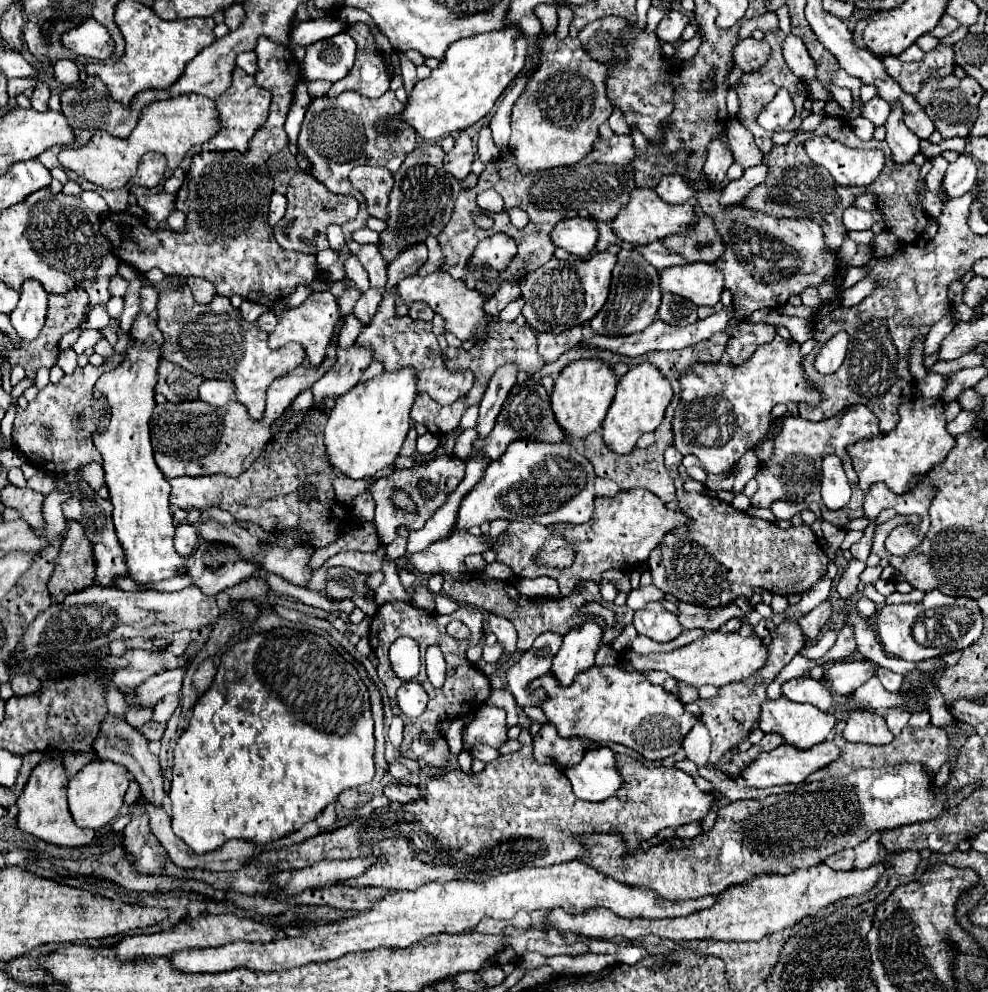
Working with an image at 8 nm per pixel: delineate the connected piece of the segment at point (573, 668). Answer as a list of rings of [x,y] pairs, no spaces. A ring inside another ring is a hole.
[[[587,620],[581,626],[571,628],[563,636],[561,650],[553,658],[551,668],[551,672],[563,686],[569,686],[577,674],[587,672],[591,666],[595,666],[595,654],[601,646],[601,638],[603,628],[593,620]]]

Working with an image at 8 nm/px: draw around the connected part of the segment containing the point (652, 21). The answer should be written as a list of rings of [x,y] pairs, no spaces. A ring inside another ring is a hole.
[[[649,8],[649,14],[647,14],[647,24],[645,24],[645,28],[647,28],[647,32],[649,34],[655,34],[655,30],[657,30],[657,24],[661,22],[661,18],[667,14],[669,10],[661,10],[661,8]]]

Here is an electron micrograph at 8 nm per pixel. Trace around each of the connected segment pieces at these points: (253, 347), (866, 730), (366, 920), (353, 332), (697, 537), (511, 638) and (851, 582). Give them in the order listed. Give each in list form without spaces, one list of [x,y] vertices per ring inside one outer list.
[[[189,288],[163,290],[159,294],[159,322],[165,344],[161,356],[181,368],[203,378],[229,378],[235,384],[235,398],[247,406],[249,416],[259,420],[265,410],[265,390],[277,378],[305,360],[305,350],[297,342],[289,342],[277,350],[267,346],[267,334],[257,324],[243,320],[241,312],[231,306],[229,298],[215,296],[211,304],[197,304]]]
[[[851,710],[843,736],[849,742],[865,744],[889,744],[893,740],[893,734],[889,732],[885,718],[869,710]]]
[[[573,860],[573,862],[563,862],[547,868],[521,868],[517,872],[507,872],[499,876],[491,876],[487,882],[471,882],[471,880],[453,880],[447,884],[423,884],[419,890],[407,892],[399,890],[395,894],[385,896],[379,900],[375,906],[371,906],[365,912],[359,912],[357,916],[351,918],[341,918],[333,924],[309,924],[307,932],[303,936],[295,938],[283,938],[283,940],[273,940],[269,944],[265,942],[233,942],[221,948],[209,948],[209,950],[181,950],[175,952],[171,958],[171,964],[183,972],[229,972],[233,968],[247,968],[255,972],[271,972],[271,970],[289,970],[295,966],[305,966],[311,962],[327,962],[335,960],[339,956],[345,956],[349,952],[365,952],[365,950],[375,950],[381,946],[387,948],[409,948],[417,942],[421,942],[425,936],[431,934],[461,934],[467,928],[475,928],[483,918],[493,918],[493,920],[511,920],[517,912],[533,912],[533,910],[553,910],[553,908],[563,908],[569,914],[583,914],[589,908],[609,908],[617,916],[623,918],[633,918],[633,916],[661,916],[661,918],[675,918],[675,916],[687,916],[705,908],[711,908],[717,902],[715,894],[697,898],[697,900],[681,900],[681,902],[669,902],[659,896],[655,896],[653,890],[649,888],[639,888],[639,886],[627,886],[611,876],[601,874],[593,866]]]
[[[351,314],[351,316],[347,316],[345,318],[345,324],[343,324],[343,328],[341,328],[341,332],[339,332],[339,346],[341,348],[351,348],[353,344],[355,344],[355,340],[357,340],[357,336],[361,334],[361,322]]]
[[[677,488],[677,502],[679,510],[691,518],[691,524],[675,528],[675,532],[667,532],[667,536],[653,548],[649,556],[649,572],[653,576],[653,584],[673,594],[681,602],[701,604],[705,608],[723,608],[731,604],[737,596],[753,596],[755,590],[771,590],[773,594],[789,596],[789,594],[803,594],[807,592],[825,572],[829,558],[825,556],[821,544],[817,542],[815,532],[811,526],[791,526],[781,530],[777,524],[753,518],[727,502],[721,502],[709,494],[689,494],[683,488]]]
[[[491,614],[487,618],[489,622],[489,630],[497,636],[497,642],[505,646],[505,656],[511,656],[515,652],[515,644],[517,644],[517,632],[513,628],[513,624],[507,620],[507,618],[501,618],[501,616],[495,616]]]
[[[851,560],[847,570],[841,574],[839,582],[837,582],[837,592],[841,594],[843,600],[851,600],[855,590],[857,590],[857,584],[859,584],[859,574],[865,570],[865,562],[861,560]]]

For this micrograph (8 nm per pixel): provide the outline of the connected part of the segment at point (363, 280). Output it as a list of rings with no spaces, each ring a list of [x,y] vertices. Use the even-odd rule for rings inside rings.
[[[349,256],[347,262],[345,262],[345,274],[347,274],[347,280],[351,280],[361,292],[367,292],[369,290],[369,278],[367,278],[367,272],[365,268],[361,266],[361,262],[357,260],[357,256]]]

